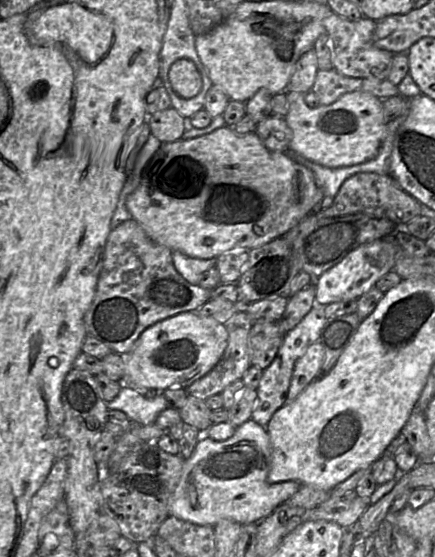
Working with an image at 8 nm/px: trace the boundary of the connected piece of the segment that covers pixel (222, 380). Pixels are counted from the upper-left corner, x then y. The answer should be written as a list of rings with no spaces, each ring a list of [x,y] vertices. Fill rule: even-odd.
[[[235,312],[225,323],[228,344],[215,367],[186,388],[188,395],[205,401],[231,383],[242,380],[251,366],[248,338],[253,322],[246,312]]]

